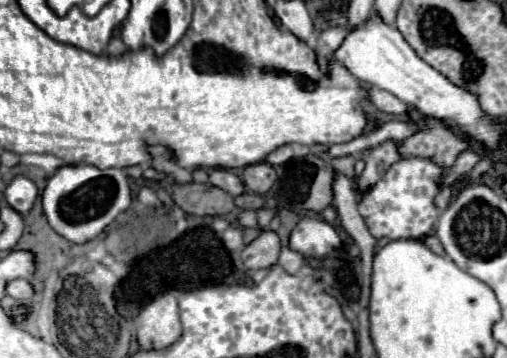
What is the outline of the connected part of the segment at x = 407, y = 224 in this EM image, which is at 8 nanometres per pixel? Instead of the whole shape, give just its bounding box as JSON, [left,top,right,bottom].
[358,159,442,239]

